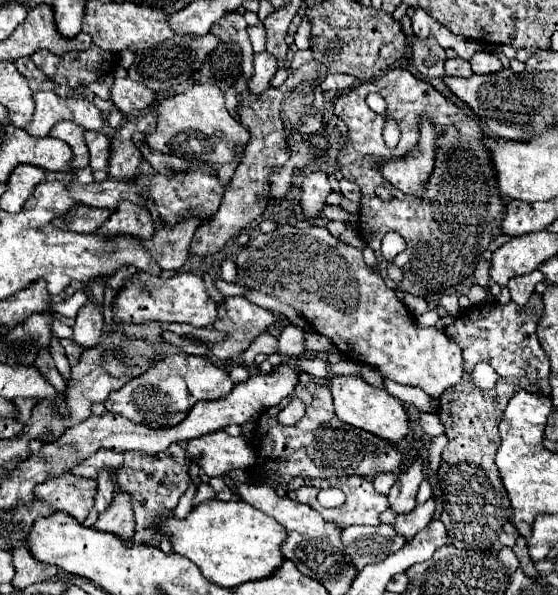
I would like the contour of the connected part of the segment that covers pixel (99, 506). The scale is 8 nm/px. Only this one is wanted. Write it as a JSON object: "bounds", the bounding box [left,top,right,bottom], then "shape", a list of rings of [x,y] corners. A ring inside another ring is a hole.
{"bounds":[95,472,113,514],"shape":[[[103,472],[97,476],[97,496],[95,496],[95,510],[101,514],[109,508],[111,500],[113,500],[113,482],[111,482],[111,474]]]}

